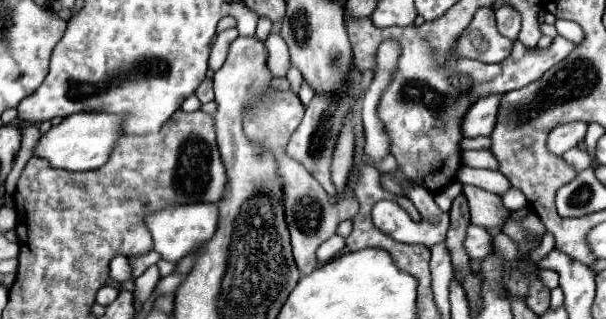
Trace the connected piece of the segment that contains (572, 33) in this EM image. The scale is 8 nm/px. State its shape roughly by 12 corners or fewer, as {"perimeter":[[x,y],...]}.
{"perimeter":[[557,19],[561,37],[573,43],[583,41],[583,31],[577,23]]}

